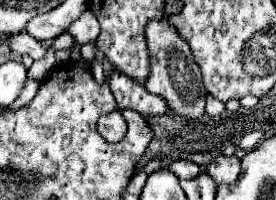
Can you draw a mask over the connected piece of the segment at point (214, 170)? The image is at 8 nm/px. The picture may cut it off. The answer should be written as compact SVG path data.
M220 154L218 158L214 158L210 164L208 164L208 168L206 168L210 174L212 174L212 178L218 182L218 184L222 184L222 182L226 182L226 184L230 184L230 182L234 182L236 178L238 178L238 174L240 174L240 160L238 160L238 156L224 156L224 154Z

